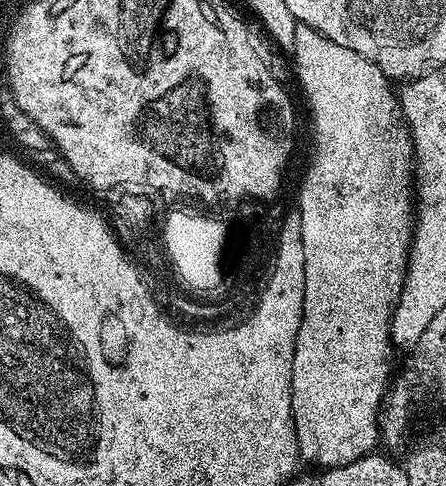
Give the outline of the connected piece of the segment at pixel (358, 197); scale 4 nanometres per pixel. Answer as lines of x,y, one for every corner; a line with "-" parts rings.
303,22
298,23
292,47
294,62
292,68
298,74
301,93
306,93
306,102
310,105
310,118
314,121
314,158
309,159
306,175
300,180
298,188
298,212
296,230
302,233
300,246
304,252
312,255
312,269
304,272
304,292
302,293
302,319
294,345
292,360
292,416
298,440
298,452
303,463
311,462
314,468
329,468
352,464
366,454
375,453
380,442
380,415
386,401
388,387
392,382
390,361
396,355
394,341
390,338
390,321
394,315
394,305
402,291
406,279
406,263
410,261
410,239
414,237
414,211
416,198
412,193
412,175
414,173
414,145
410,139
410,130
402,121
402,108
399,95
393,90
391,79
372,60
364,60
360,52
344,48
334,40
328,40
316,28

